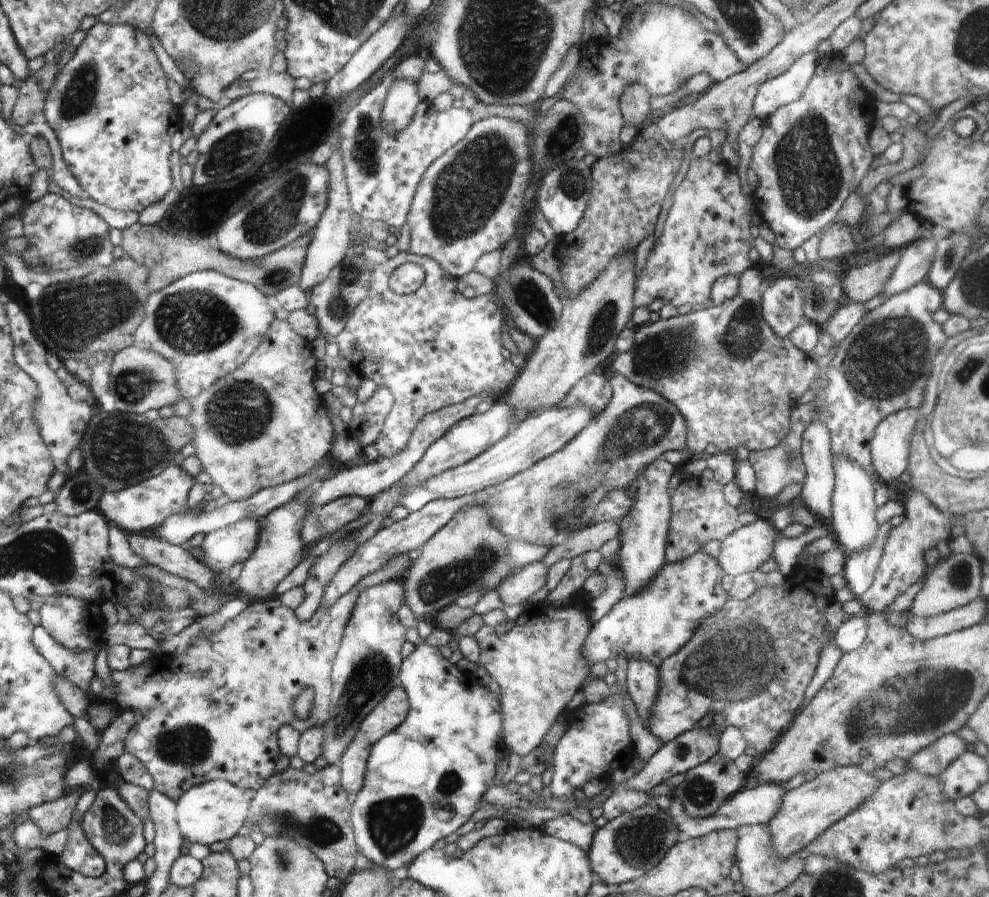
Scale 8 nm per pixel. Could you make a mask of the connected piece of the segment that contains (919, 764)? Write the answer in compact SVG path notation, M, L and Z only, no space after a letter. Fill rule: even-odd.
M946 733L930 746L916 752L908 760L908 766L920 774L938 777L950 766L950 762L954 762L958 756L966 752L966 743L958 734Z

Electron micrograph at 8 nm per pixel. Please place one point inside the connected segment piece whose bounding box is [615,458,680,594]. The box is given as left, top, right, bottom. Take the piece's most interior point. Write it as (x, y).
(643, 531)

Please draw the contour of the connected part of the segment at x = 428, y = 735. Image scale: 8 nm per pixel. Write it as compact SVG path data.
M426 643L417 646L402 661L398 678L400 678L401 686L406 691L408 697L409 713L398 728L385 734L372 746L366 764L362 788L356 794L356 800L354 800L351 808L354 840L359 852L364 854L371 863L376 864L376 866L382 866L390 872L395 868L407 867L418 854L432 847L438 840L443 840L452 832L456 832L470 820L472 814L479 808L480 798L484 796L484 792L488 792L488 787L493 786L493 778L496 775L496 761L498 760L497 752L503 748L500 700L496 698L494 693L490 692L489 688L482 686L476 676L458 670L455 662L444 658L439 648L432 647Z

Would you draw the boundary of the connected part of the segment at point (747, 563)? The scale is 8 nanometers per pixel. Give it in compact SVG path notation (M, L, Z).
M759 518L722 538L716 560L730 576L752 573L772 559L772 546L779 536L770 520Z

